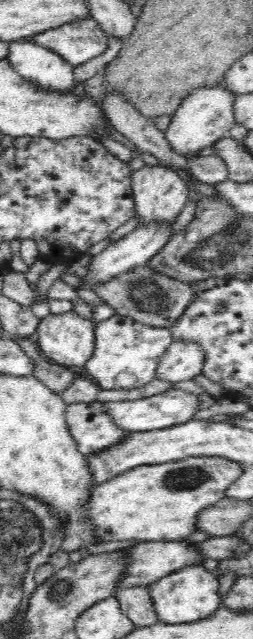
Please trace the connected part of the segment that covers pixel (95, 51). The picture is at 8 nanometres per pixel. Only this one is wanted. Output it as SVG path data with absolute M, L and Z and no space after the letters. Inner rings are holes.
M92 18L74 20L72 24L39 32L26 40L59 54L75 67L100 56L108 46L108 35Z

